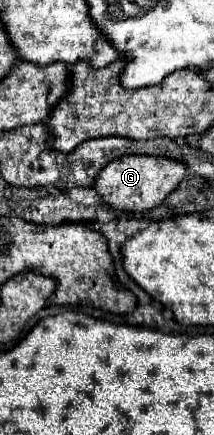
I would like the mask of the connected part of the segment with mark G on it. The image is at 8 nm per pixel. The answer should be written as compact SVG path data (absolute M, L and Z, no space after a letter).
M125 155L113 159L93 181L93 189L101 195L103 203L111 209L143 213L165 201L165 197L179 185L187 167L179 161L165 157L149 157L149 155Z

